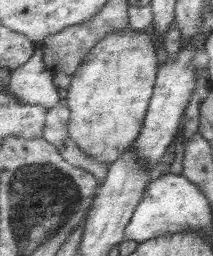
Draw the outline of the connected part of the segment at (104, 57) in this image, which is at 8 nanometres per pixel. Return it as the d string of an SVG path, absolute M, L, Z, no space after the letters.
M125 29L111 31L104 39L101 39L85 56L85 62L72 74L72 80L67 89L67 106L70 111L68 132L70 139L87 156L99 164L107 164L108 167L123 156L123 151L134 144L134 140L141 134L143 124L150 106L149 98L153 93L157 72L157 48L155 40L145 34L145 30Z

